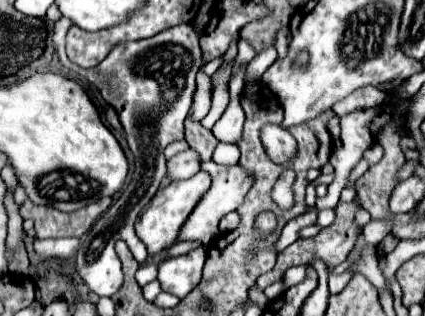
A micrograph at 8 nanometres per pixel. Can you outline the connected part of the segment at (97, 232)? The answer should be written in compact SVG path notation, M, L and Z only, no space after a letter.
M60 18L54 28L54 44L60 62L68 70L74 70L90 84L94 84L100 90L102 98L110 106L114 106L120 116L128 146L136 158L136 174L140 174L130 178L130 184L106 210L106 214L102 214L100 220L92 226L82 242L82 248L76 254L74 270L84 280L84 284L98 296L112 296L114 292L118 292L124 280L120 260L114 252L114 242L124 240L138 264L144 264L148 258L146 246L134 234L134 222L140 210L156 194L158 184L166 174L166 158L162 154L164 148L170 142L184 138L184 120L190 112L192 94L196 90L196 74L202 66L202 50L196 50L198 44L190 44L190 36L194 32L192 26L180 24L146 40L122 42L98 64L98 68L84 70L72 64L66 56L66 32L70 30L70 26L74 26L70 18Z

